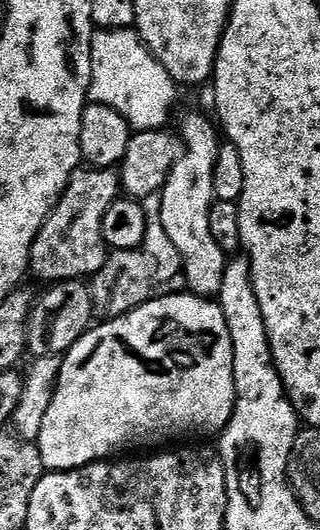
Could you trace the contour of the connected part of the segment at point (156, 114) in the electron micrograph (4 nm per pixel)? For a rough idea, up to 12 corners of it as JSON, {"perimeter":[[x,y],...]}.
{"perimeter":[[138,31],[91,38],[89,100],[168,127],[175,79]]}

